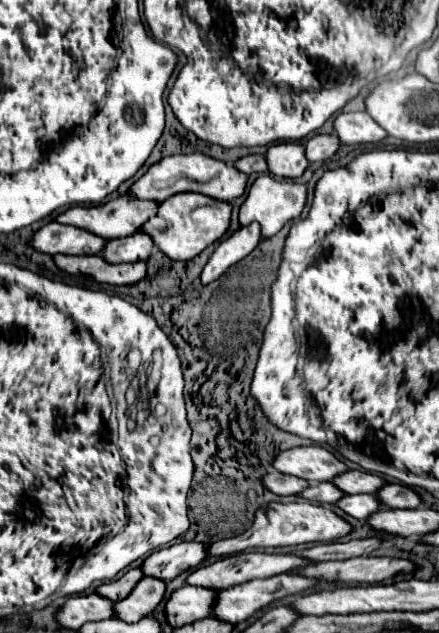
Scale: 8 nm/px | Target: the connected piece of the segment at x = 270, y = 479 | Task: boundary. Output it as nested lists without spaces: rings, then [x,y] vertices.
[[[271,470],[267,472],[267,476],[263,478],[265,480],[265,488],[269,488],[271,492],[279,494],[279,496],[291,496],[291,494],[299,494],[303,492],[305,488],[309,488],[311,484],[303,478],[297,478],[297,476],[287,476],[279,470]]]

